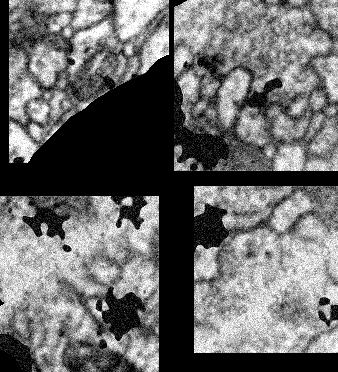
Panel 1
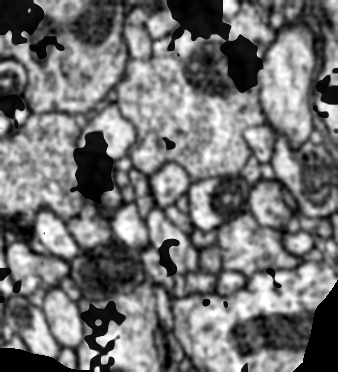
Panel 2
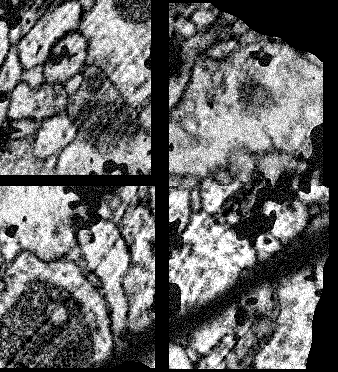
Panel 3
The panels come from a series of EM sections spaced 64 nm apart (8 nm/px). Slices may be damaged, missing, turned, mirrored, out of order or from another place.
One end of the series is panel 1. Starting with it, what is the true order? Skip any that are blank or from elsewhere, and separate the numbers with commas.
1, 2, 3

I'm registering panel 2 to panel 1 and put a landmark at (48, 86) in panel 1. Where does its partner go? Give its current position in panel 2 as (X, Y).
(292, 216)

